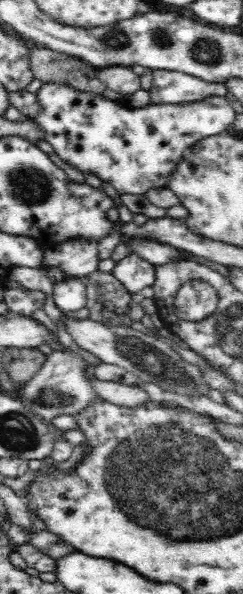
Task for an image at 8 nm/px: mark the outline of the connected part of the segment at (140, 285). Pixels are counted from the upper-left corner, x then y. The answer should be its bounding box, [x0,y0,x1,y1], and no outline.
[112,252,156,293]

